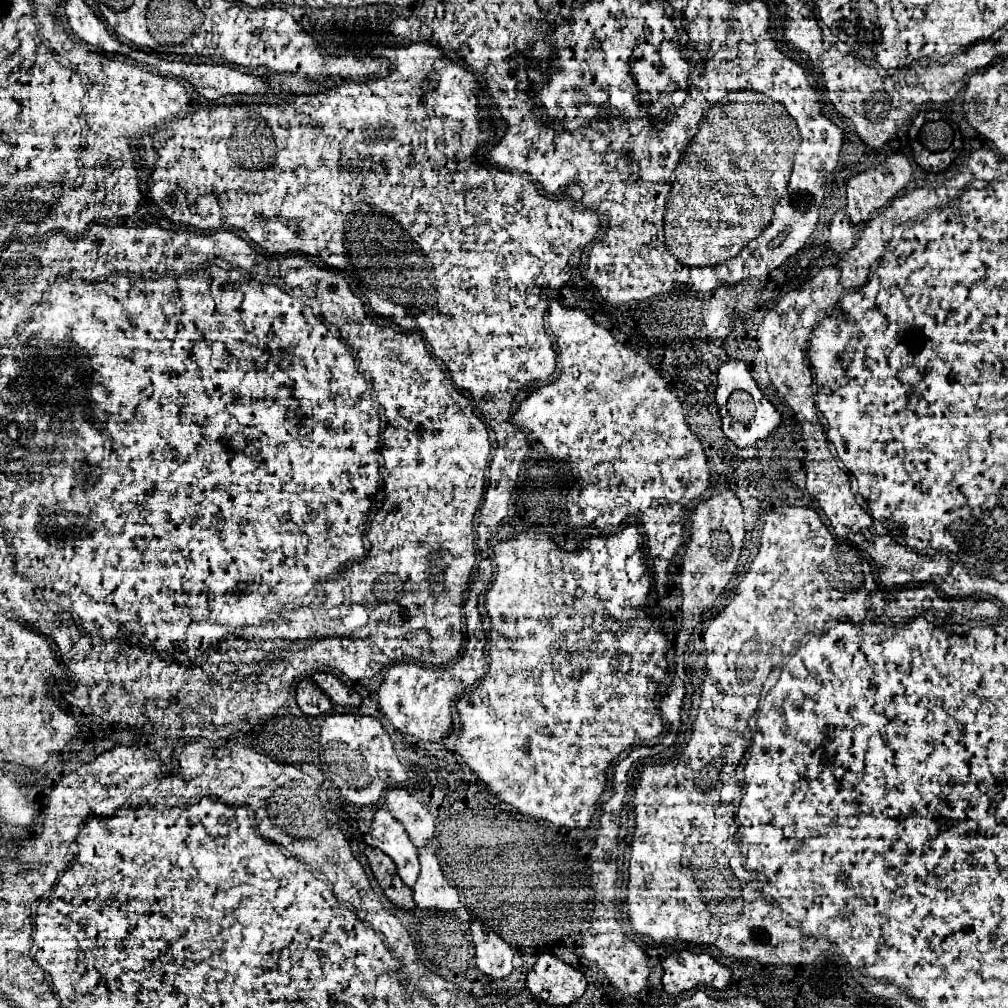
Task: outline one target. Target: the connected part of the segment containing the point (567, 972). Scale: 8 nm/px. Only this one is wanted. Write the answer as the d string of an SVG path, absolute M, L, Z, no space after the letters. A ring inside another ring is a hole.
M545 952L527 974L527 986L537 1000L567 1006L583 996L587 990L587 980L583 972Z

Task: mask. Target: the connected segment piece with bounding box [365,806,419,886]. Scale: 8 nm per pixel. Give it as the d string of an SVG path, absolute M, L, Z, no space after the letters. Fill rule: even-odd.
M381 806L375 812L373 824L365 834L365 842L373 848L383 850L397 864L397 874L407 886L415 886L419 876L419 860L413 842L409 840L405 828L397 824L397 820Z

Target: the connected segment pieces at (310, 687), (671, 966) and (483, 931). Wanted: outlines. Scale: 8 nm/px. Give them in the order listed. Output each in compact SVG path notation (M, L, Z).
M313 680L299 682L295 698L297 698L297 706L309 716L317 716L321 712L331 710L331 700L321 692L321 688Z
M675 952L663 958L663 988L677 996L695 986L711 986L715 990L727 988L731 972L713 960L709 954Z
M471 926L471 932L477 950L477 966L493 978L509 976L513 970L513 948L499 934L485 926Z

